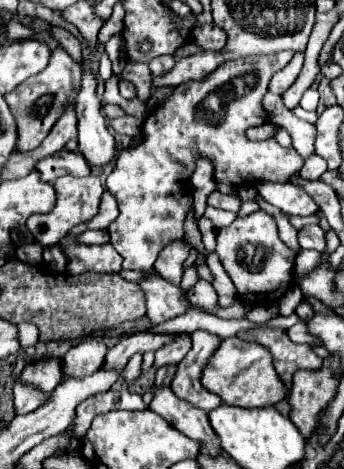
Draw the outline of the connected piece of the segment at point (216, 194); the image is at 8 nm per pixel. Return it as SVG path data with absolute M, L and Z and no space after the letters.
M216 190L208 197L207 204L230 212L238 212L242 206L242 200L236 198L234 194L223 194Z

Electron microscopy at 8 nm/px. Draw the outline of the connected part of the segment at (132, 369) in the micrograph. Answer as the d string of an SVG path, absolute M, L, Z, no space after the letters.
M137 353L130 358L122 371L125 381L133 381L139 377L141 373L142 360L143 355L140 353Z

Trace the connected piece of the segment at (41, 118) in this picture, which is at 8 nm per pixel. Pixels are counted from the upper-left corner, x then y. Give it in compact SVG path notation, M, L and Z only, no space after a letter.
M54 48L52 60L50 60L48 68L44 68L44 72L30 76L14 92L4 96L16 116L18 128L20 128L20 144L18 144L20 152L28 152L28 150L36 148L48 136L48 132L52 130L56 120L62 116L64 108L68 108L68 104L70 106L74 104L80 88L82 88L82 68L66 54L64 48Z

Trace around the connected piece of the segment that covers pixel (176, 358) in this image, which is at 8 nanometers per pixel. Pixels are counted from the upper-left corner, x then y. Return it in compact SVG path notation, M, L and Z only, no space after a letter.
M180 336L180 340L176 340L176 344L168 344L168 348L160 348L156 350L156 360L154 360L154 368L162 368L162 366L172 366L178 364L186 352L190 348L190 338L188 336Z

